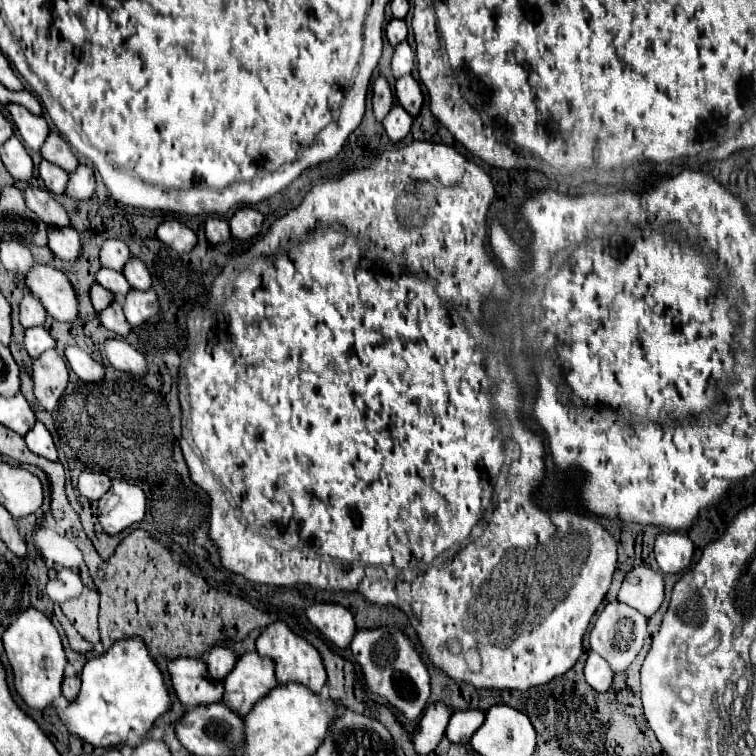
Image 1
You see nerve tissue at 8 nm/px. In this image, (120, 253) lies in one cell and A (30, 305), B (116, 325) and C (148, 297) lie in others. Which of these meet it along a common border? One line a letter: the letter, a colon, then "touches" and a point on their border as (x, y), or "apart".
A: apart
B: apart
C: apart

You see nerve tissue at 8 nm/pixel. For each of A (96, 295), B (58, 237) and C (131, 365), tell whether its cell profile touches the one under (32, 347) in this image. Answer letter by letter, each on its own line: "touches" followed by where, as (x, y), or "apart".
A: apart
B: apart
C: apart

